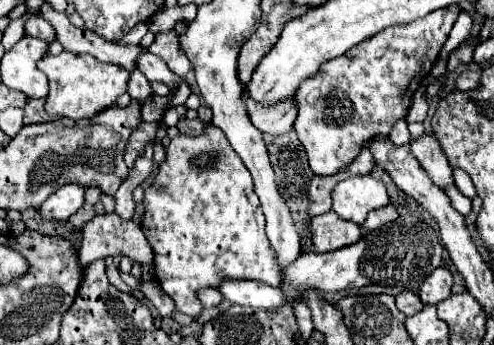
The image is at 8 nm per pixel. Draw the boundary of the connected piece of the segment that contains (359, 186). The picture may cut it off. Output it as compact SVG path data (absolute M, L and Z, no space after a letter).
M355 175L339 183L333 191L333 211L347 221L365 223L365 217L371 209L389 205L389 195L381 179L371 175Z

